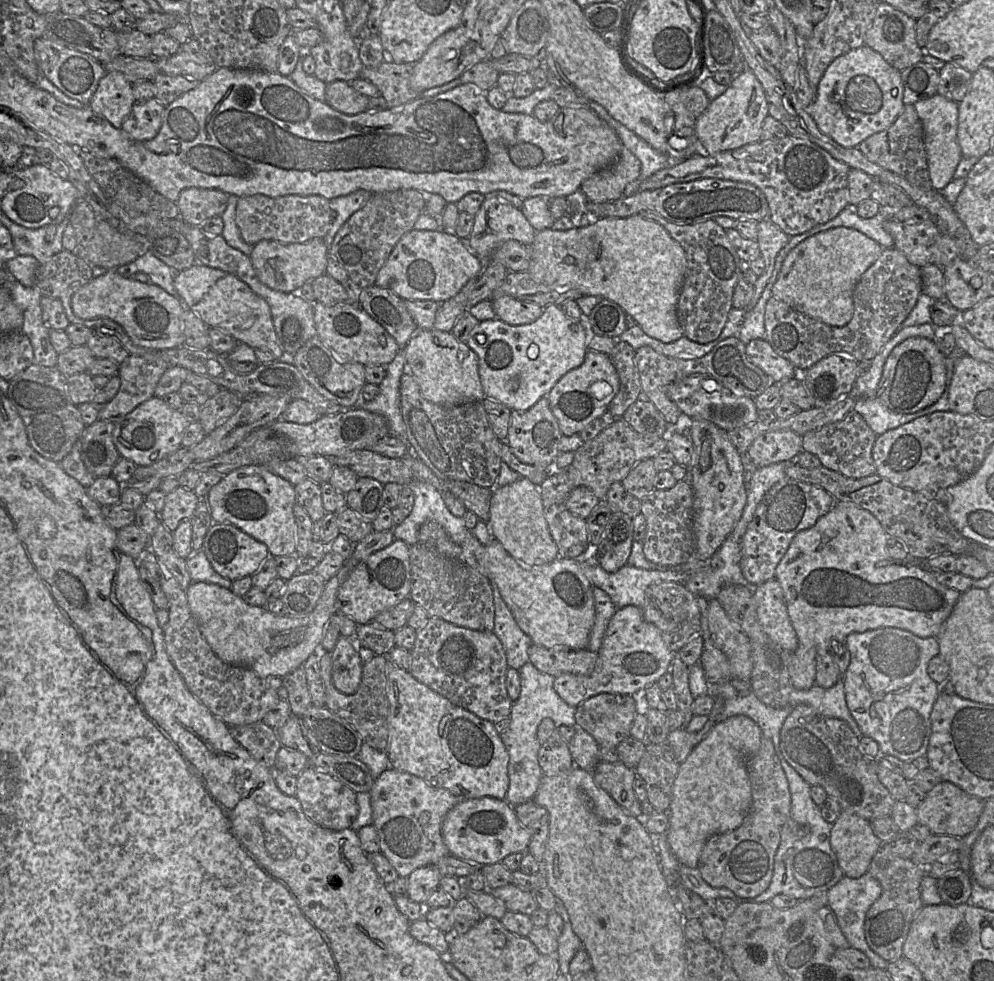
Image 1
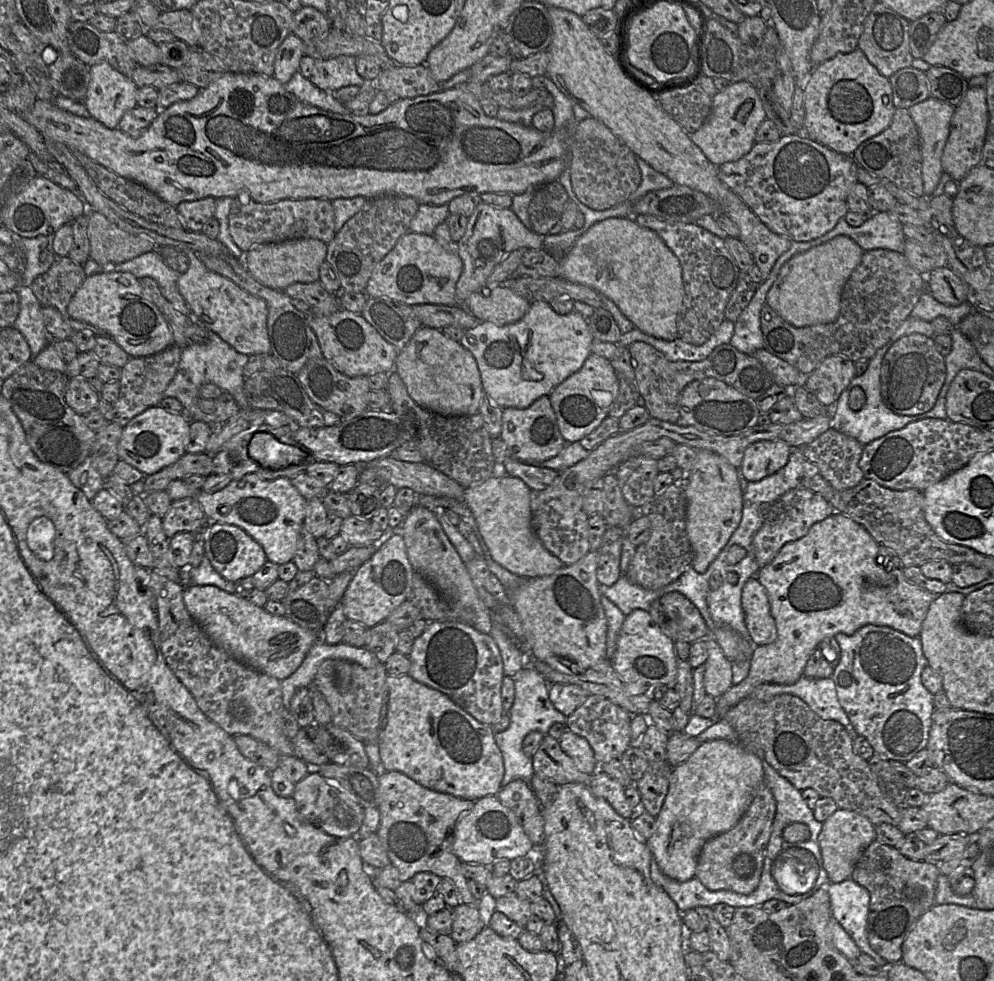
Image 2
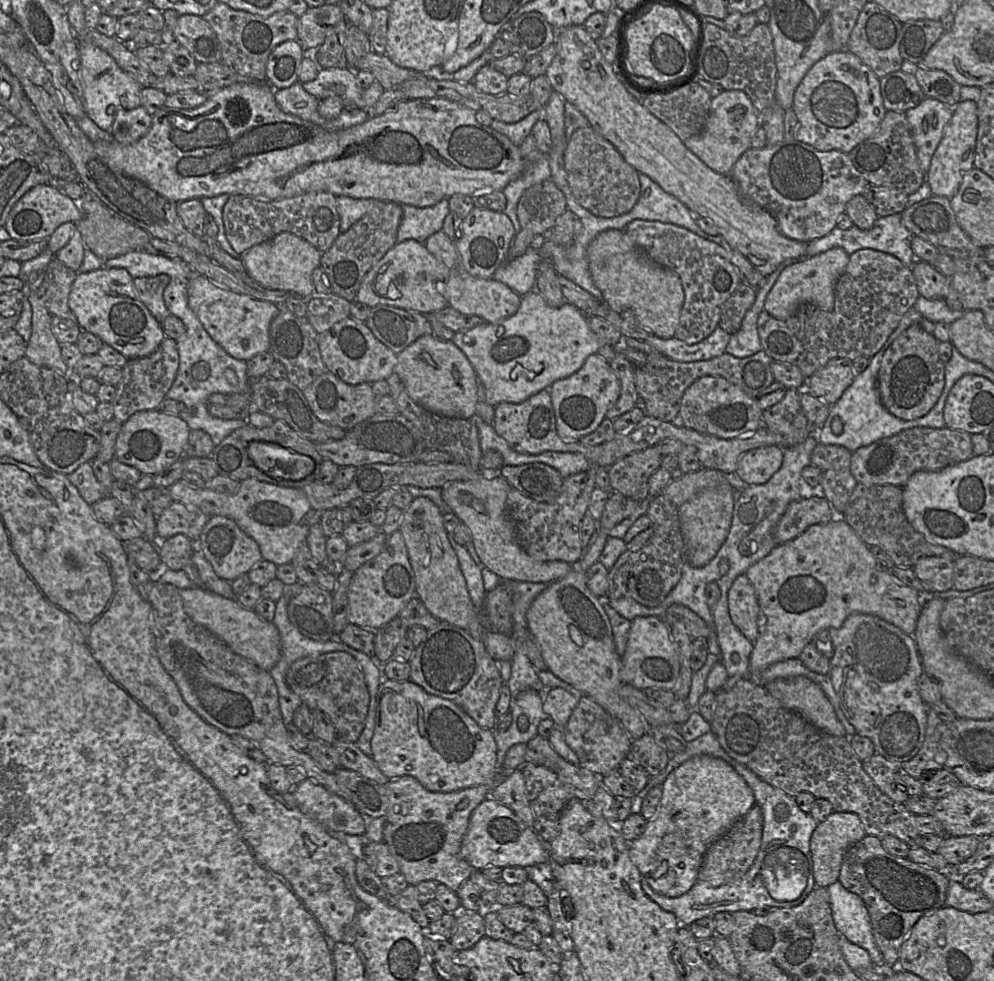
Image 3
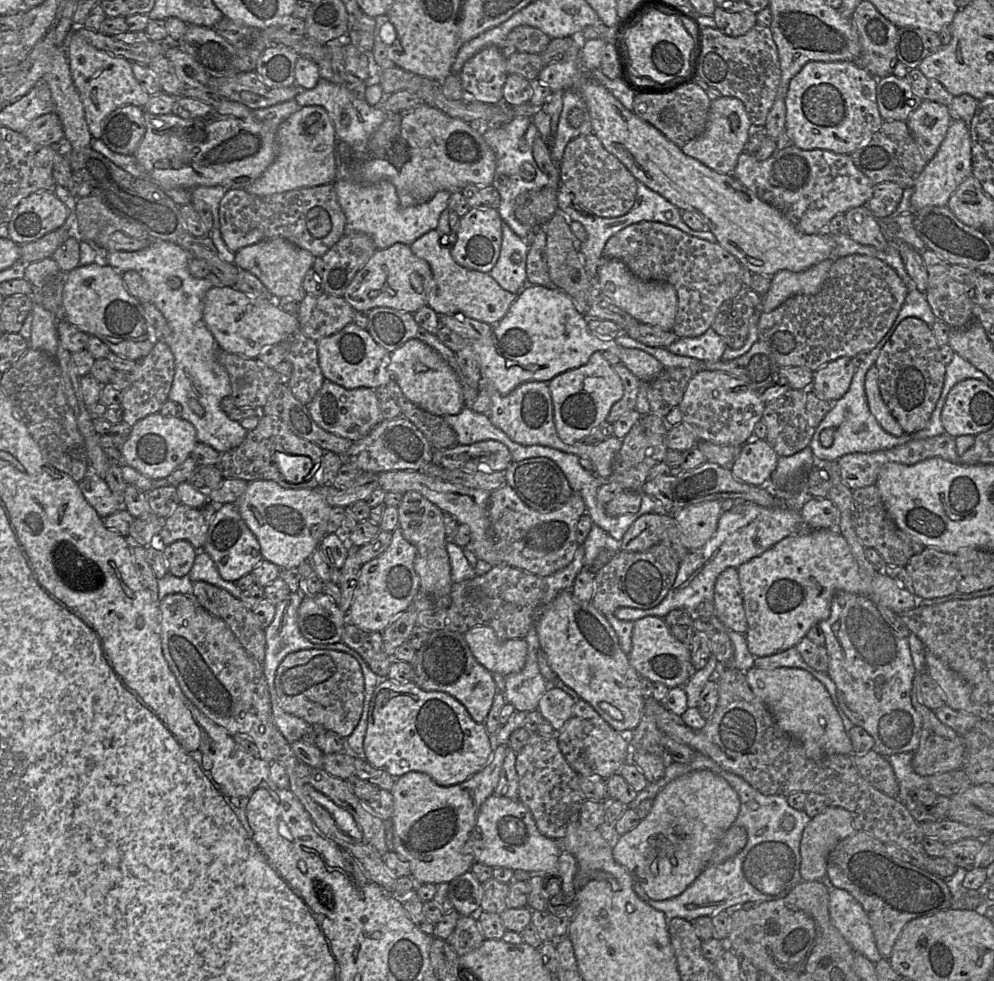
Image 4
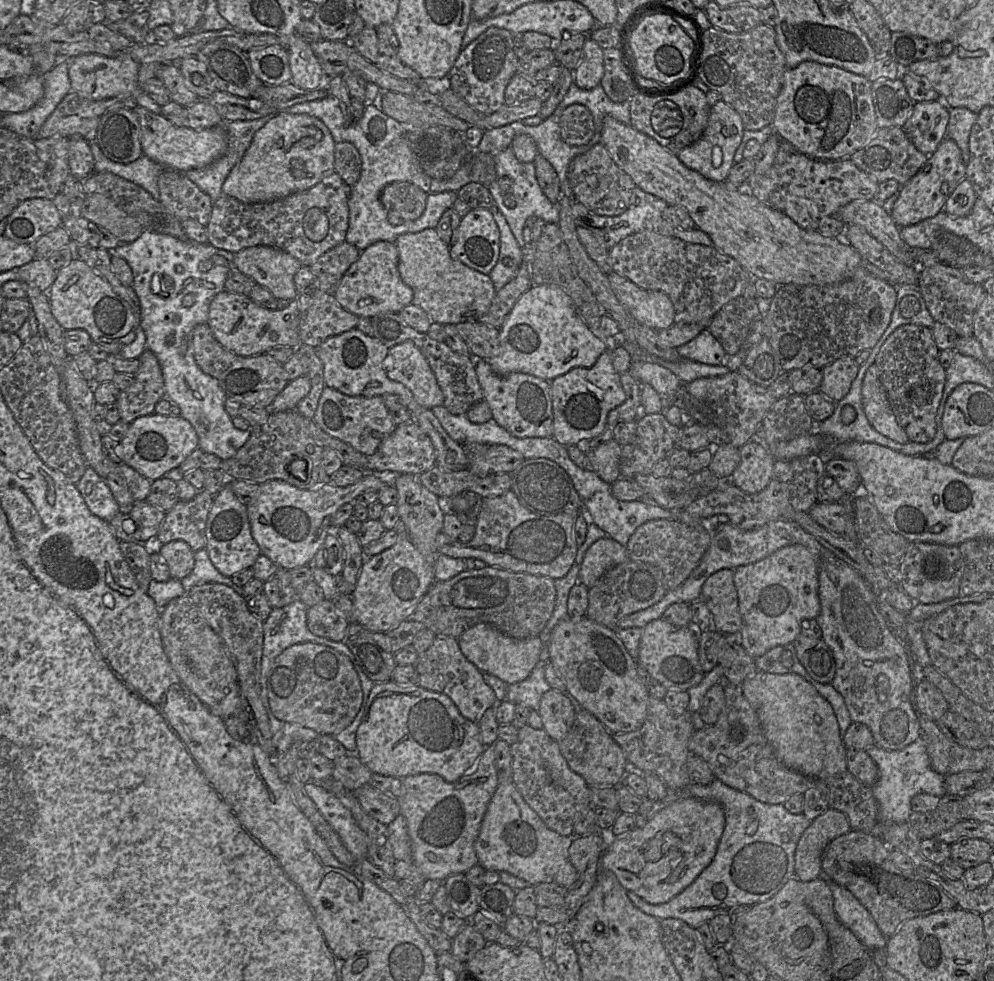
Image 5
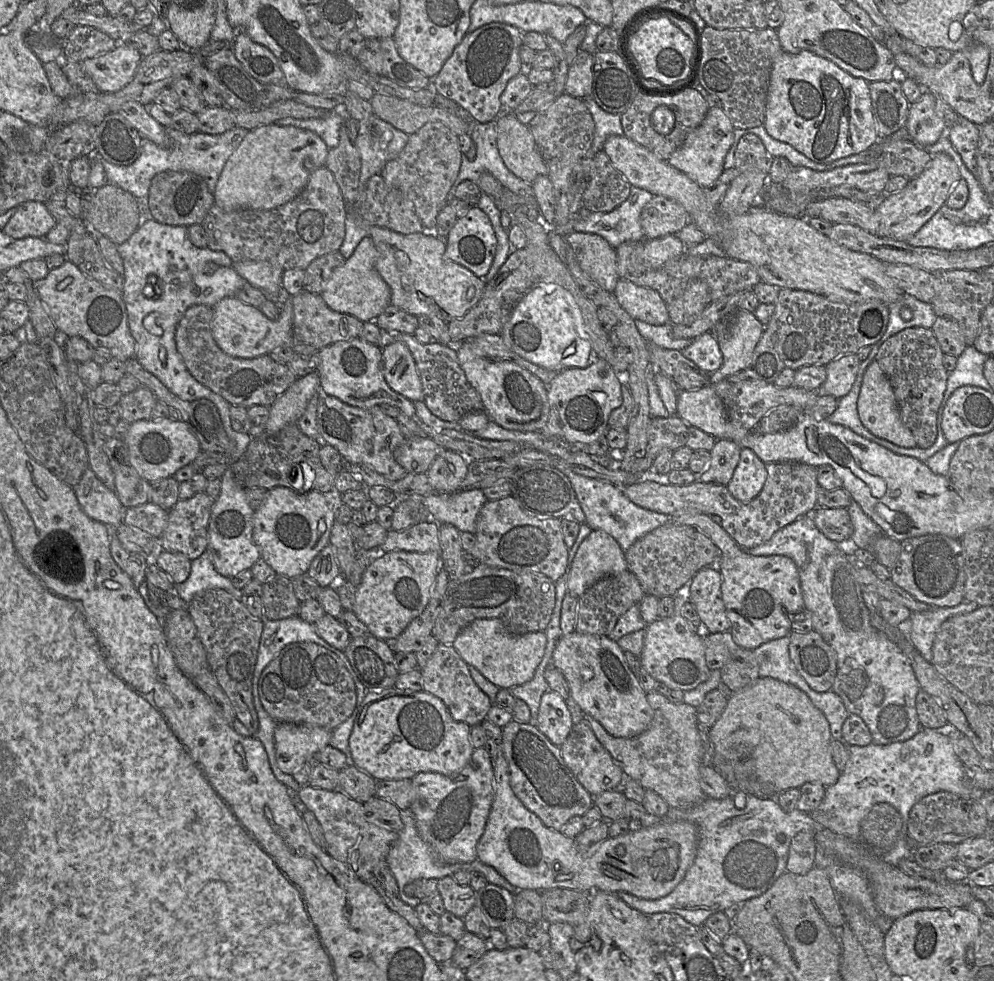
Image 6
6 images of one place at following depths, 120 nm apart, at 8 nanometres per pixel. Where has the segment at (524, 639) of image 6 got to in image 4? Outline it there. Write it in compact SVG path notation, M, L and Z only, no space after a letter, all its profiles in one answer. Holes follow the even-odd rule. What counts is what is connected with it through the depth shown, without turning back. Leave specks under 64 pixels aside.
M475 626L464 638L476 660L491 673L507 676L525 665L528 644L524 639L500 640L489 626Z

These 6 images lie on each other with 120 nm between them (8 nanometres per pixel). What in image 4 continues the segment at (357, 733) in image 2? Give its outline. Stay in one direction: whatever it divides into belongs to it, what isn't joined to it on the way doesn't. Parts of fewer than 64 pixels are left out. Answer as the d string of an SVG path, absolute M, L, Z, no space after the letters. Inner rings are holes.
M332 649L289 653L277 668L274 686L280 707L310 725L320 725L346 739L358 725L364 707L364 676L350 654Z

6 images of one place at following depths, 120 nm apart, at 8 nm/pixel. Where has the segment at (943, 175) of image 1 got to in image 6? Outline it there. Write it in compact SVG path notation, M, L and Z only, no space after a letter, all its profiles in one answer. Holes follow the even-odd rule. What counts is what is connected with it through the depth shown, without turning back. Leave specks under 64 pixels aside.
M923 91L919 99L910 105L905 127L911 140L919 146L932 145L939 139L946 127L946 122L937 113L934 96L929 91Z

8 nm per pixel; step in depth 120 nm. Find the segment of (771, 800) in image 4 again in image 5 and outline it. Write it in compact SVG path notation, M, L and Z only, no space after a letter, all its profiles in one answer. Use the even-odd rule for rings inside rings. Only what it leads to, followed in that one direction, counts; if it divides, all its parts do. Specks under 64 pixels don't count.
M717 778L708 785L691 783L678 790L668 789L668 794L680 798L696 798L719 803L724 810L725 827L712 862L689 886L670 901L662 904L651 904L635 893L628 891L629 899L642 912L659 920L666 918L680 919L697 929L701 924L708 923L715 916L727 913L737 906L753 906L764 902L774 896L788 880L798 879L794 871L795 850L801 835L811 824L811 821L803 813L792 814L784 807L784 804L767 804L758 801L745 792L727 786ZM783 833L789 835L790 841L788 843L782 842L781 835Z

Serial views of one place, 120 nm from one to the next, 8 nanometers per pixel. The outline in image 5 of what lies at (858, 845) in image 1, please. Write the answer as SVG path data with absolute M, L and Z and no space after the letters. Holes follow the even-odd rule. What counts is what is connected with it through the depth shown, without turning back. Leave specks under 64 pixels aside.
M828 808L811 821L798 841L794 855L795 876L808 882L819 877L822 870L822 855L825 847L836 837L851 830L847 816Z

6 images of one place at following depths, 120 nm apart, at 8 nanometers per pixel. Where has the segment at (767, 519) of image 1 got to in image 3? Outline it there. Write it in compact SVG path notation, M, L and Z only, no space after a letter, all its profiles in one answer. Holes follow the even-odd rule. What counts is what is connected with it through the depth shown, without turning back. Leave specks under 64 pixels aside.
M813 495L791 502L774 529L777 545L796 538L814 524L833 520L833 507L825 497Z

